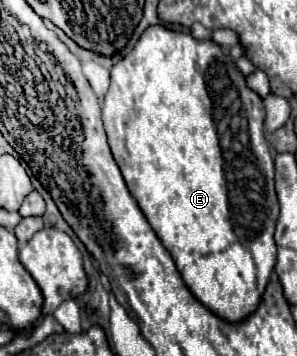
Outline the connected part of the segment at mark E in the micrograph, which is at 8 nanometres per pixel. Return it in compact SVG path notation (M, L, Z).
M163 25L147 27L141 33L135 47L131 49L131 53L125 55L119 63L115 63L111 67L111 85L109 85L109 91L103 101L103 125L105 125L107 137L109 137L111 153L123 173L123 179L125 179L131 195L139 203L141 211L145 213L149 225L153 227L153 231L157 233L157 237L161 239L165 249L171 253L171 257L173 257L183 281L191 289L191 293L205 307L209 307L219 317L231 321L231 323L243 321L247 315L251 315L255 311L255 307L259 305L259 299L265 291L265 285L273 273L275 257L277 257L273 233L275 233L275 223L279 217L279 203L277 203L277 193L275 193L275 185L273 185L273 157L269 153L269 145L263 135L263 119L265 119L263 99L247 87L243 73L237 69L237 65L233 67L233 61L231 61L231 75L229 75L229 57L221 45L213 43L211 39L205 39L205 41L193 39L191 35L185 35L181 31L171 31Z

